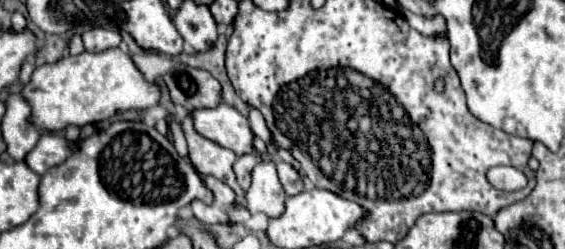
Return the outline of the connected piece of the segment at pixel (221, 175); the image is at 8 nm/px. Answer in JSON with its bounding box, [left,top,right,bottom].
[181,116,245,206]

